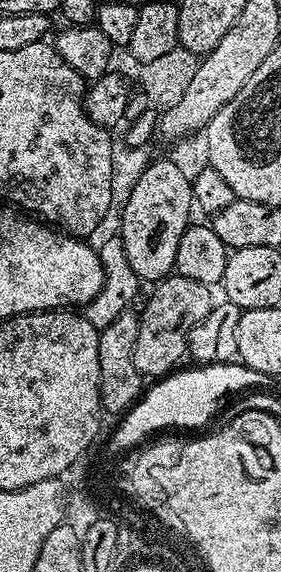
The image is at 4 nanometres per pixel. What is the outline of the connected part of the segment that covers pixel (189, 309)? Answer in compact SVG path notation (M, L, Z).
M178 275L164 277L152 289L155 290L152 291L147 306L139 313L139 330L137 331L137 343L133 347L133 363L137 363L137 371L143 374L144 378L159 379L170 374L180 364L178 361L182 357L188 356L189 331L193 331L193 327L197 327L197 323L201 323L201 319L205 319L205 315L209 315L209 311L213 307L213 300L211 301L212 290L208 286Z

